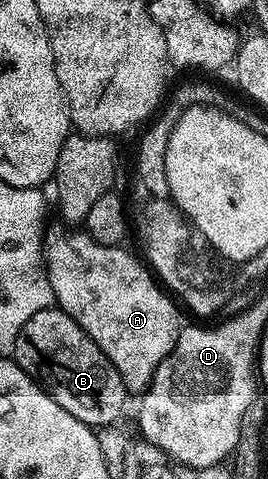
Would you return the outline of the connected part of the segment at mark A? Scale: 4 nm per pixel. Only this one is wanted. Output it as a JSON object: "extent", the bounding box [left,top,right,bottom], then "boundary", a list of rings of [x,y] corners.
{"extent":[42,225,180,392],"boundary":[[[70,225],[61,226],[47,226],[42,237],[42,258],[53,302],[61,307],[64,313],[68,313],[68,317],[72,317],[76,325],[80,325],[80,329],[84,329],[84,333],[88,333],[88,337],[96,341],[96,345],[100,345],[108,361],[116,365],[127,392],[145,392],[154,379],[160,361],[164,361],[164,357],[168,357],[174,351],[180,330],[179,304],[174,304],[169,299],[170,295],[160,286],[159,280],[147,270],[143,260],[138,257],[133,259],[125,251],[125,246],[105,247],[86,234],[85,230],[75,229]]]}

